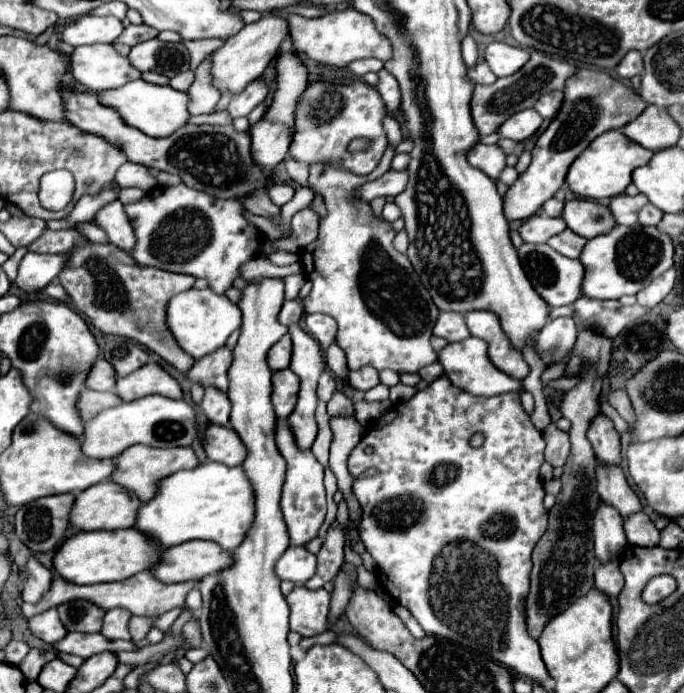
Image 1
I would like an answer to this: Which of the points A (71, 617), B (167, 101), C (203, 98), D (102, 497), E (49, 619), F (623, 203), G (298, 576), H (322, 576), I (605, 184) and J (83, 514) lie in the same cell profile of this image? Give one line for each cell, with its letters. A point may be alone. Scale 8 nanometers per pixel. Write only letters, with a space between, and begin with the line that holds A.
A
B
C
D J
E
F
G
H
I

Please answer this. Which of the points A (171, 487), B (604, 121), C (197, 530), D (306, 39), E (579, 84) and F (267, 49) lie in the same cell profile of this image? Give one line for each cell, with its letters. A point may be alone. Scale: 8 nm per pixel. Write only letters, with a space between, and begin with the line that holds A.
A C
B E
D
F

